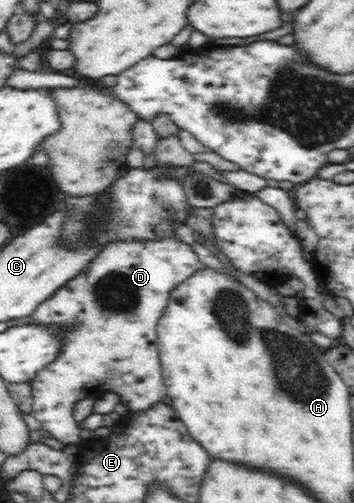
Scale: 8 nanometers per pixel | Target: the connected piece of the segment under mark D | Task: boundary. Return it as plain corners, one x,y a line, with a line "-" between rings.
155,238
154,241
118,241
118,243
108,243
97,256
93,257
92,263
80,275
76,275
73,279
70,279
64,287
61,287
49,299
41,301
37,305
37,308
29,316
26,316
26,325
45,327
45,329
48,329
48,327
61,327
61,332
59,333
59,343
61,344
59,345
56,357
46,367
42,368
40,372
36,373
34,379
29,381
32,394
31,415
40,421
43,429
52,433
53,437
59,439
65,445
82,444
79,438
80,428
73,418
73,407
82,398
99,396
104,392
114,392
119,395
119,403
122,403
125,407
124,418
136,413
142,413
143,410
150,409
152,405
156,405
158,402
167,402
167,387
163,380
157,348
157,323
161,319
161,315
165,312
169,293
173,289
176,289
188,276
192,276
202,265
204,264
190,245
178,239

